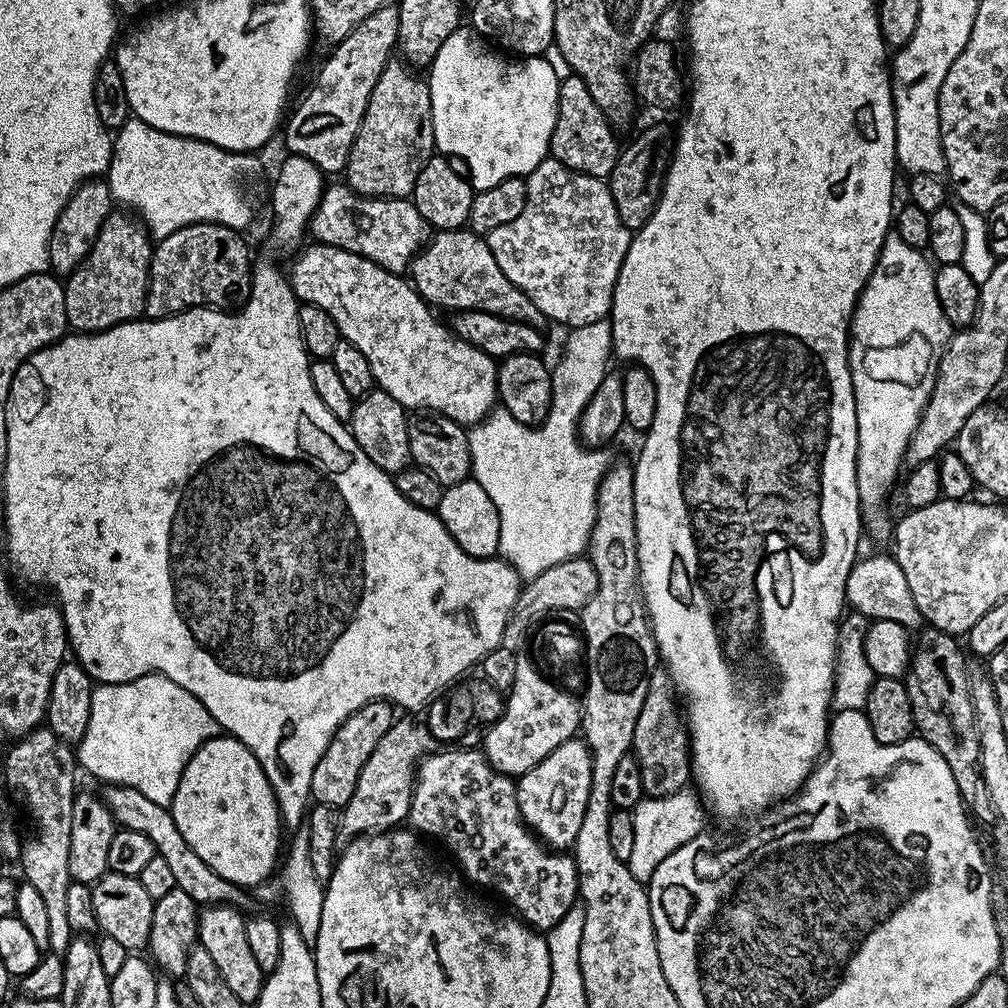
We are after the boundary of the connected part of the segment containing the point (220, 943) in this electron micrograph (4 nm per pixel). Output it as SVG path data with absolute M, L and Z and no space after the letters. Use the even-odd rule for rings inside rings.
M213 904L205 907L198 916L198 944L199 947L209 952L214 966L218 966L218 974L222 974L222 979L225 980L226 986L230 986L231 992L245 1006L252 1006L255 1005L256 999L260 997L260 992L264 988L266 974L262 970L262 966L258 966L258 961L254 959L254 953L250 951L250 945L246 939L248 920L244 915L245 913L241 909L227 904Z

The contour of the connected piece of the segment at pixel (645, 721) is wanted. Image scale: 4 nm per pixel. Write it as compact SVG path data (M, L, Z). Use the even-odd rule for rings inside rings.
M667 671L653 672L652 685L646 690L642 710L638 713L638 722L634 725L634 738L630 749L640 767L645 797L669 796L685 791L690 784L690 733L681 705L676 705L672 696L674 697L674 692L670 687Z

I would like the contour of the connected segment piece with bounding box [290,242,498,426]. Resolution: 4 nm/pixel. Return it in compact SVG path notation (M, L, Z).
M319 242L313 245L292 264L290 283L296 299L305 304L322 306L322 310L326 310L330 318L338 322L341 337L366 354L379 391L390 394L390 398L397 400L405 410L427 410L465 426L476 424L497 407L497 361L482 350L470 346L470 342L457 336L447 323L440 324L439 318L435 316L437 313L428 301L416 293L416 289L403 275L386 270L350 250Z

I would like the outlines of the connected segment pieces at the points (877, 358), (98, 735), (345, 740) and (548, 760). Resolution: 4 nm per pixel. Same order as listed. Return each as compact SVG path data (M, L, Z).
M889 234L884 240L884 245L880 247L880 256L876 260L874 270L870 274L868 284L860 291L860 301L852 312L852 322L850 325L850 339L848 341L848 368L852 372L852 385L854 386L854 398L856 399L856 421L858 422L858 450L856 451L856 481L858 482L858 498L860 499L860 510L863 523L866 525L866 532L876 540L887 541L890 533L893 531L894 524L890 519L887 520L888 512L884 509L884 495L888 492L888 487L896 480L900 468L904 464L904 452L908 448L908 443L912 441L914 430L918 426L920 416L924 413L926 402L934 390L936 381L936 367L940 364L940 359L947 348L950 337L954 329L948 323L946 314L942 314L942 306L938 302L936 293L936 274L929 257L921 249L914 246L906 246L902 238L895 234Z
M153 674L121 684L96 684L90 698L90 722L86 722L86 734L78 745L78 764L83 771L85 768L90 775L104 780L105 785L130 786L146 794L150 802L168 808L190 758L207 740L221 735L221 732L220 724L210 710L206 710L190 690L165 676Z
M372 700L366 706L354 710L354 714L340 723L322 758L318 758L318 766L314 766L311 799L315 803L341 809L346 802L350 802L350 794L354 794L354 786L358 786L358 774L362 774L366 758L374 754L374 746L378 746L382 734L386 734L386 730L390 730L394 723L392 712L394 708L389 701Z
M583 739L562 742L558 750L550 750L538 766L516 780L518 810L524 823L553 850L571 849L578 838L582 817L586 815L586 801L590 798L592 755Z

